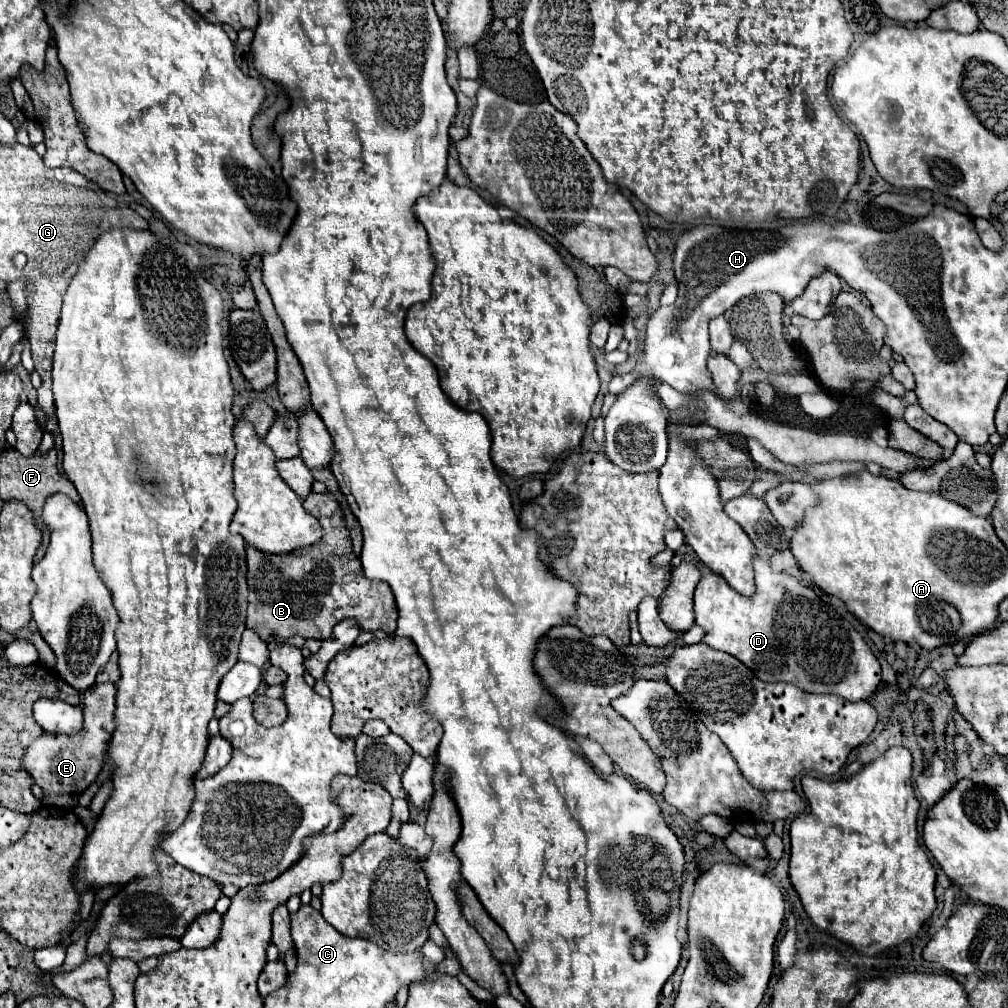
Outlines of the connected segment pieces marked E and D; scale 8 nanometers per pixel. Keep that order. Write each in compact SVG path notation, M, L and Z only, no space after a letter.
M94 683L88 691L84 691L84 727L76 735L40 735L22 755L24 769L32 775L34 783L42 787L44 793L84 793L90 783L96 781L102 771L108 741L116 727L114 723L114 683Z
M760 555L754 557L754 583L756 593L752 597L744 597L736 593L718 573L708 573L698 581L694 593L694 615L696 623L706 629L706 635L702 639L704 643L708 643L712 649L730 653L732 657L740 659L748 669L756 673L760 681L784 681L808 693L832 693L840 695L846 701L866 701L876 691L880 683L878 659L860 637L860 633L852 627L852 623L846 621L832 605L824 603L814 593L814 589L804 587L792 575L774 571L770 567L770 561Z

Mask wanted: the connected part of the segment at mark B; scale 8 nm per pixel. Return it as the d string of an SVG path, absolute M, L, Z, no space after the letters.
M310 493L304 507L322 525L322 539L318 543L282 555L264 553L246 545L250 589L246 627L256 631L260 639L270 645L284 643L294 635L324 641L332 635L334 625L344 619L356 619L364 631L380 629L392 635L398 617L392 591L388 585L364 577L360 559L352 553L350 535L338 501L330 493Z

